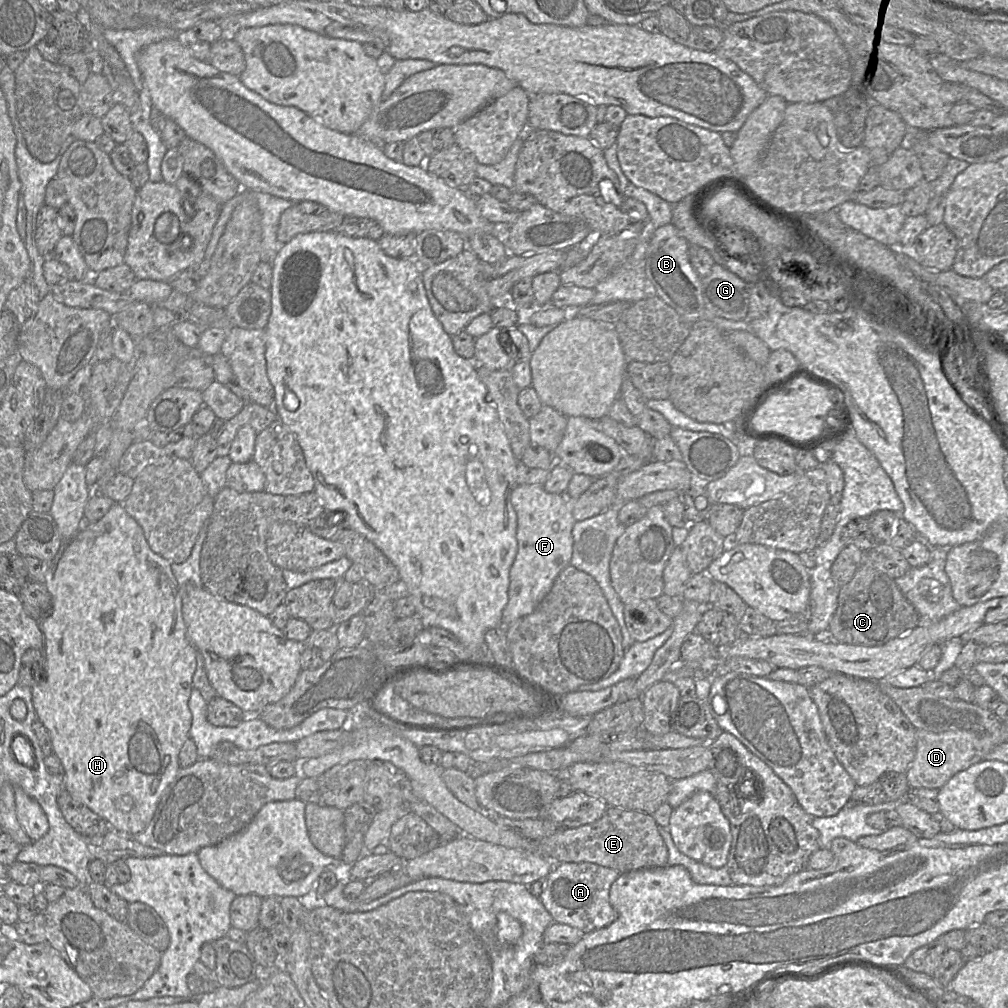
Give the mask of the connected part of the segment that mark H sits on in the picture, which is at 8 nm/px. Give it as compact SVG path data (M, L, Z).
M115 503L100 520L84 523L74 535L62 539L58 552L48 561L44 584L51 594L51 610L39 621L44 636L45 676L32 686L32 702L37 718L50 734L53 754L64 768L63 789L74 800L101 816L111 829L128 835L137 834L151 821L161 795L180 769L179 751L189 737L192 722L188 701L196 669L196 648L187 636L181 587L172 572L170 561L151 550L142 527L126 512L122 503Z

